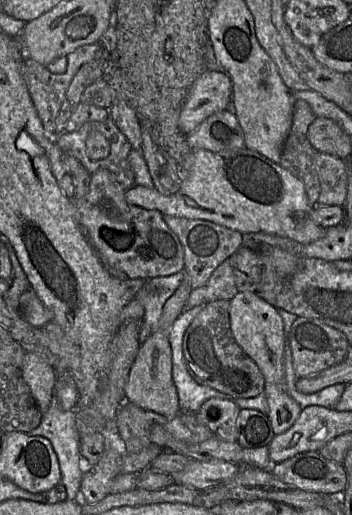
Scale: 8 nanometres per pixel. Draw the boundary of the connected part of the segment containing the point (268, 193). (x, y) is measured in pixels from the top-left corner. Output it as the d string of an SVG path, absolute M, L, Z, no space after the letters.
M246 147L219 152L192 149L183 163L183 180L178 192L166 196L155 188L135 185L125 191L125 199L131 205L158 210L163 215L208 220L242 234L265 232L287 237L301 244L314 242L326 234L326 228L319 226L311 218L314 207L308 201L304 184L279 164Z

